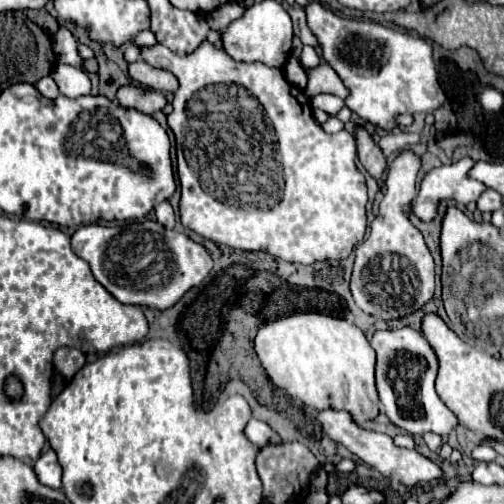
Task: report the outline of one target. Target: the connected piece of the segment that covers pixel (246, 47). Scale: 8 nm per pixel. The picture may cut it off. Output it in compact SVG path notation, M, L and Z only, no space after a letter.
M261 1L251 5L243 17L233 21L223 31L225 53L231 55L235 61L243 63L261 61L269 67L283 67L291 55L291 43L293 43L293 23L289 13L277 1Z

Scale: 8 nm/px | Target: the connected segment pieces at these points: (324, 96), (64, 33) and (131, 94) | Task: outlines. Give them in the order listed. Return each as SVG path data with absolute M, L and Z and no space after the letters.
M321 93L321 95L311 97L311 105L313 105L313 107L319 107L319 109L331 113L331 115L337 115L339 109L343 107L343 99L335 99L335 97L329 95L329 93Z
M59 27L53 36L53 52L58 63L67 63L77 69L83 69L83 59L79 57L78 43L67 27Z
M129 83L129 85L119 87L117 101L123 107L131 107L131 109L137 109L137 111L147 113L147 115L153 115L155 111L163 109L167 103L163 93L159 93L155 89L147 89L147 87L137 85L137 83Z

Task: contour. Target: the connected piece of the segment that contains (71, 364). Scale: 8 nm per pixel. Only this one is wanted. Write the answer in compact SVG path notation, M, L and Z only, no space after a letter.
M59 347L55 351L55 361L53 361L55 369L61 375L75 375L83 365L85 365L85 355L79 349L71 349L71 347Z

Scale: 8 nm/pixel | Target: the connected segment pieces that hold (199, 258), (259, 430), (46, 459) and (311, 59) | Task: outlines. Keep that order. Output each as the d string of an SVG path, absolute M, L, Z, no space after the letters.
M135 221L135 223L127 223L127 225L119 225L119 227L103 227L103 225L83 225L79 227L73 237L71 237L71 247L75 251L77 257L85 259L95 275L95 279L123 305L135 305L135 307L149 307L149 309L169 309L171 305L175 305L175 301L179 301L183 297L183 293L187 293L187 289L199 285L211 271L213 267L213 259L209 255L209 251L189 239L183 233L177 233L173 229L165 229L163 225L159 225L157 221Z
M255 417L249 419L249 423L247 423L243 433L255 447L263 447L269 441L279 441L279 437L269 429L269 425L263 423L263 421L257 421Z
M49 449L47 453L43 453L37 463L33 465L39 481L51 489L61 489L61 475L63 475L63 469L57 461L57 453L53 449Z
M305 45L305 47L303 47L299 61L301 61L301 65L303 65L305 69L315 69L315 67L321 65L321 59L319 59L319 55L315 53L315 49L313 49L311 45Z

